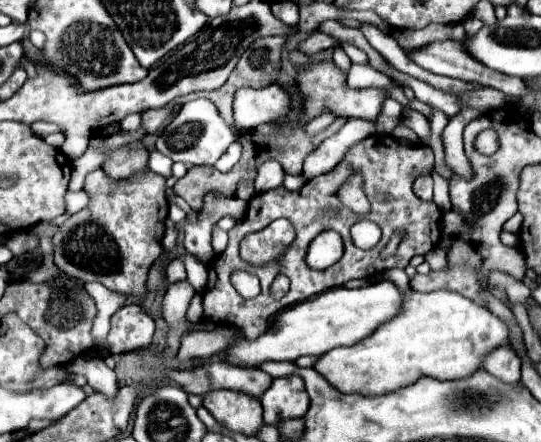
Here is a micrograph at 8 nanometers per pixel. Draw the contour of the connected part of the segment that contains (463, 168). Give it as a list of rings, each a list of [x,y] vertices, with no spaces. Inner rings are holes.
[[[465,108],[457,116],[449,118],[449,124],[443,132],[445,142],[445,162],[451,166],[453,172],[469,180],[472,177],[471,165],[463,152],[463,128],[475,120],[477,116],[485,114],[489,110],[477,110],[477,108]]]

